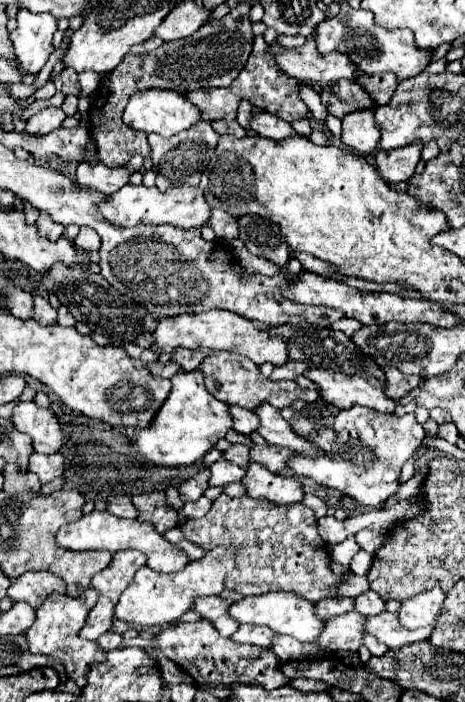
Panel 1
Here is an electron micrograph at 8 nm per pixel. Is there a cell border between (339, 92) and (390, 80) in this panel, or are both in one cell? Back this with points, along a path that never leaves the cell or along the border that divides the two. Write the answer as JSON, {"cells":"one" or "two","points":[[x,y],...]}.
{"cells":"two","points":[[357,81],[379,106]]}

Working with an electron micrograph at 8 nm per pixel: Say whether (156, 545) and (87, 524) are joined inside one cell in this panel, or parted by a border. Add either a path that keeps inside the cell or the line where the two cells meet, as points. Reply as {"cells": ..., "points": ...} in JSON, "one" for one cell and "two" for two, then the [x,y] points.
{"cells":"one","points":[[118,534]]}

